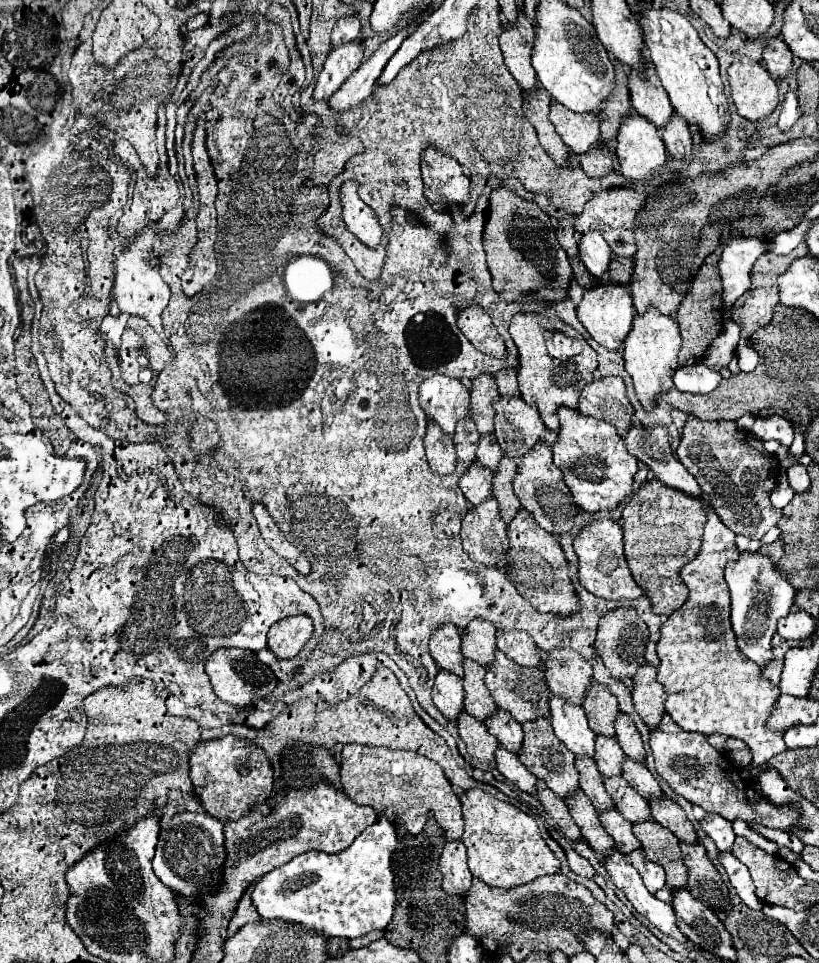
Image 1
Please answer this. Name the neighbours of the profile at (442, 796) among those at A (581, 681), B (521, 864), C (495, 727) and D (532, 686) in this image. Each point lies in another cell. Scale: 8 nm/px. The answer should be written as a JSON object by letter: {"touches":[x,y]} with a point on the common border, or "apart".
{"A":"apart","B":{"touches":[462,814]},"C":"apart","D":"apart"}

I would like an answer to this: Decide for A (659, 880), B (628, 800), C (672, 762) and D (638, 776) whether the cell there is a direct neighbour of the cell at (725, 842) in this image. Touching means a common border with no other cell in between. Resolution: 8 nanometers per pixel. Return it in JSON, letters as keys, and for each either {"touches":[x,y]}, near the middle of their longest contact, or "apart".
{"A":"apart","B":"apart","C":{"touches":[721,816]},"D":"apart"}

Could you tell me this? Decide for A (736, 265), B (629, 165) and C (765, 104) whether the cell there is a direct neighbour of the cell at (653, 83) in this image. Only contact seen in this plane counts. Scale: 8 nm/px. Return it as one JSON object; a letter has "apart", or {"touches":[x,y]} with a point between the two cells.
{"A":"apart","B":{"touches":[646,119]},"C":"apart"}

